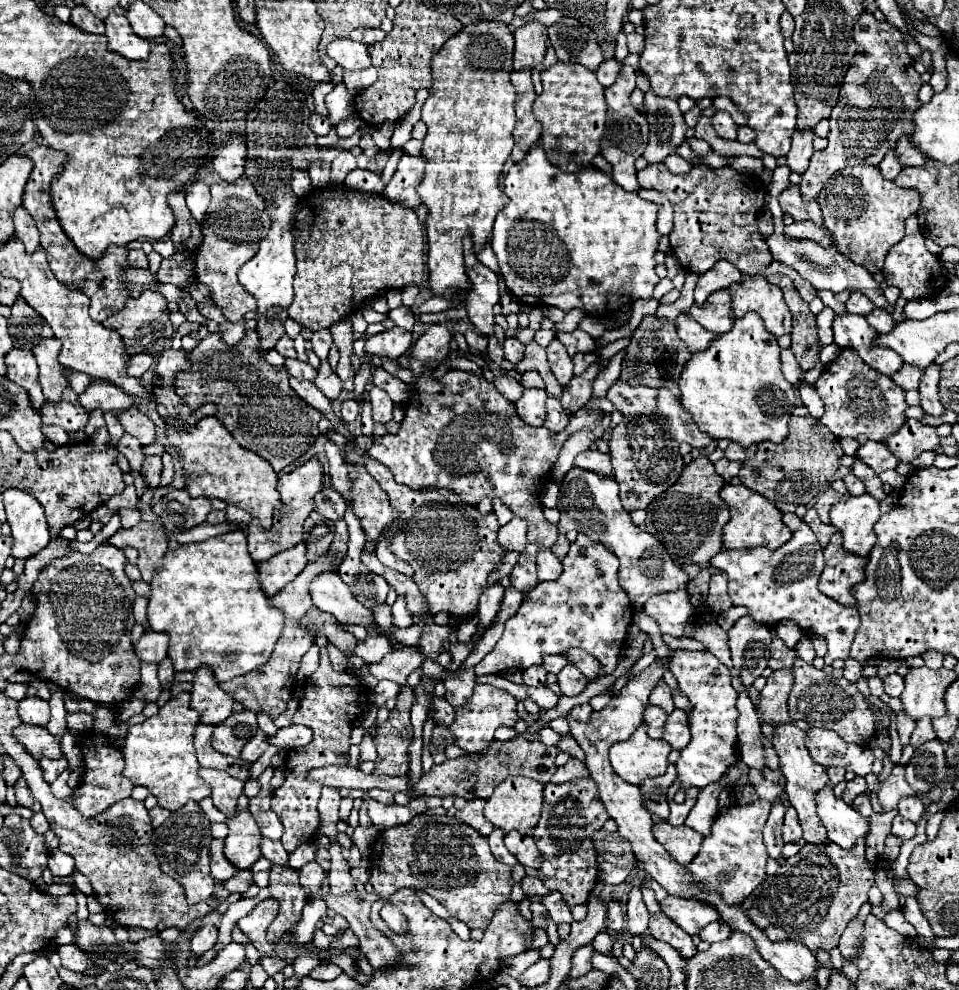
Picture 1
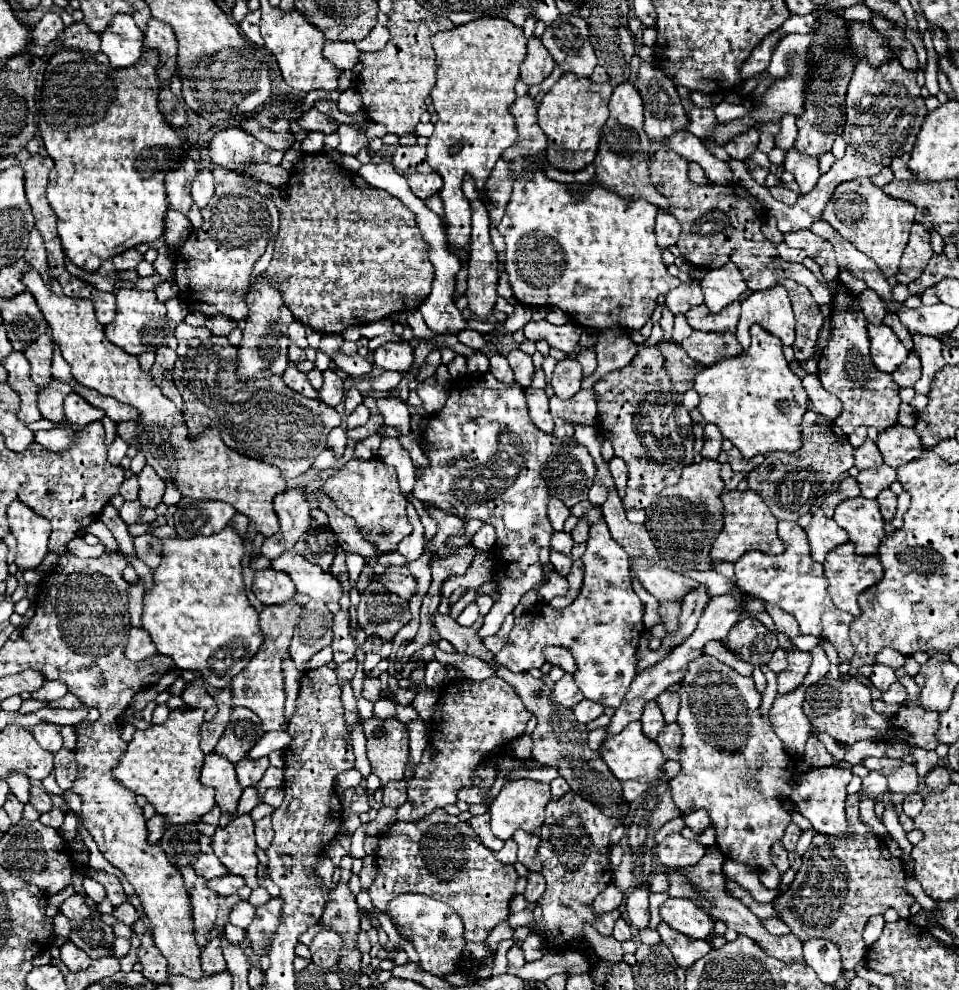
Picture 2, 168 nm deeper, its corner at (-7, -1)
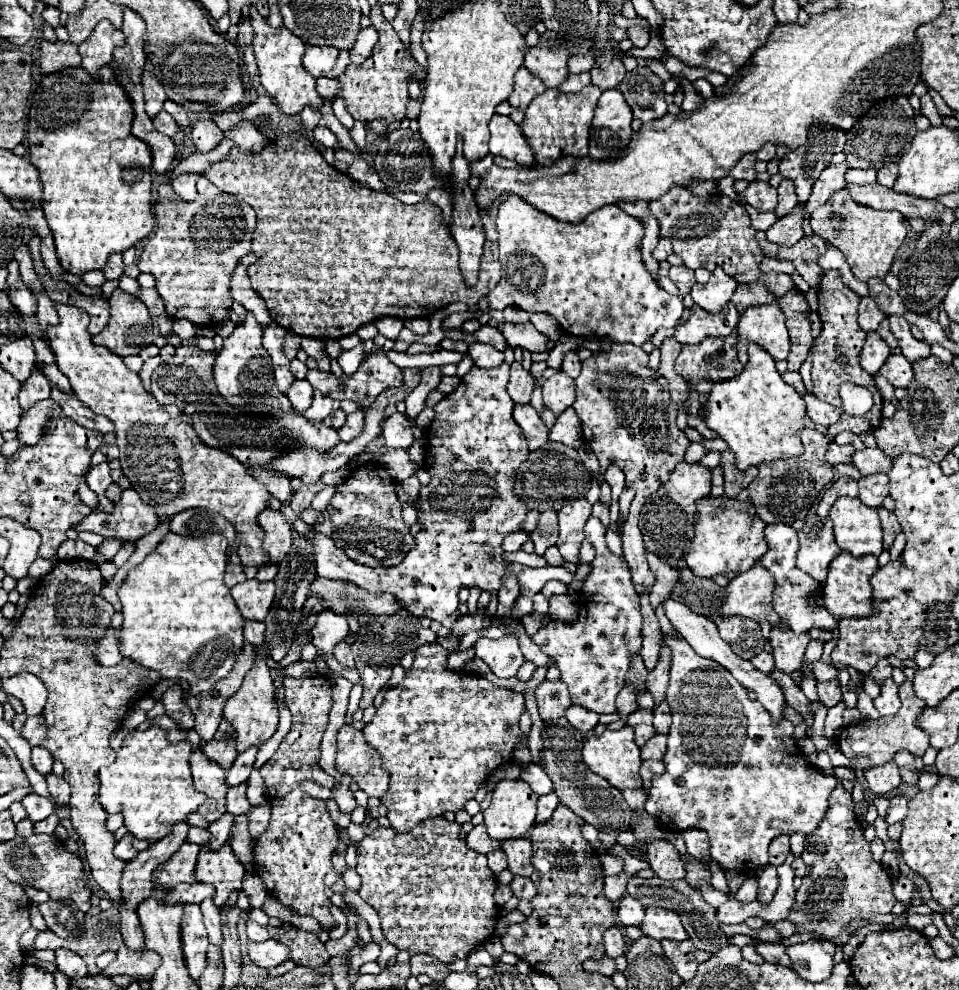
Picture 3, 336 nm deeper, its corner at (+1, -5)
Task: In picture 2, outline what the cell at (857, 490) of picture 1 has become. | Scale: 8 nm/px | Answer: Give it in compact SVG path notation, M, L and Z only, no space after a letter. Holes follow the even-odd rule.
M884 464L884 468L874 468L874 470L862 470L858 474L858 484L862 490L864 498L876 498L880 490L888 488L894 480L898 478L896 468Z

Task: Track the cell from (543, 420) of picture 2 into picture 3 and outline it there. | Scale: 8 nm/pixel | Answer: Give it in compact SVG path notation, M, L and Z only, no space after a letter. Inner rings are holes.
M530 404L516 406L514 408L514 420L522 428L530 452L540 450L548 442L548 428L546 428L542 418L538 416L538 412Z

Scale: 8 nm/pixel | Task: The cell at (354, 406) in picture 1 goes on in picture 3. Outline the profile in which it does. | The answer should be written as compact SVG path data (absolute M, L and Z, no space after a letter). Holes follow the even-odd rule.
M356 410L346 418L346 424L340 428L340 440L342 442L352 442L356 436L360 436L364 430L364 412Z

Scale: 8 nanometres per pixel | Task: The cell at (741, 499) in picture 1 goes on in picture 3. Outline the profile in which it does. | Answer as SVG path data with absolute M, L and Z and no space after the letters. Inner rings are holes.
M728 496L722 498L700 498L696 502L696 522L694 522L694 538L690 550L684 554L686 566L692 570L694 576L712 578L718 574L730 572L746 572L756 564L768 550L764 540L762 520L758 518L752 502L740 502Z

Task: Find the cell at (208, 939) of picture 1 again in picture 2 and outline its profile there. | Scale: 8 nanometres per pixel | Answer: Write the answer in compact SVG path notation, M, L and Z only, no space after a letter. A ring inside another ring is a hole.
M214 936L210 938L210 942L202 948L202 970L204 974L216 974L226 970L226 960L222 956L222 946L220 946L220 938Z

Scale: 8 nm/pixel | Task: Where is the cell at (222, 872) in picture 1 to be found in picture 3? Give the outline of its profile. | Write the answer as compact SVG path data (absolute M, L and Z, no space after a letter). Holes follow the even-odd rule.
M182 844L182 848L164 864L154 870L154 886L170 890L180 882L196 882L194 880L194 864L198 858L198 844Z

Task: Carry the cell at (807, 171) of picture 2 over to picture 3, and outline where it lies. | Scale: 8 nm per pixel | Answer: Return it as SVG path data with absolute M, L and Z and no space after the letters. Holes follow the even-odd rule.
M782 180L778 186L778 206L776 206L774 214L778 218L782 218L782 216L790 214L796 204L798 204L798 200L794 196L794 186L790 184L790 180Z

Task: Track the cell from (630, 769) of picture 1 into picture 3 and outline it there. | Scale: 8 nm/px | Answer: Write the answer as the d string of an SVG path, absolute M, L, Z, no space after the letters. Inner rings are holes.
M630 726L614 732L606 730L602 736L588 736L584 740L584 750L582 750L582 762L598 776L608 780L614 788L626 790L626 788L638 788L642 784L638 770L642 766L640 760L640 748L634 742L634 730Z

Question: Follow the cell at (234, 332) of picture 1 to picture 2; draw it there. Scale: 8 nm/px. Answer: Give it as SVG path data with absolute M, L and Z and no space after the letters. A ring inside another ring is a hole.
M212 316L212 318L206 322L206 326L208 326L208 330L210 330L212 334L216 334L216 336L228 336L228 334L238 326L238 322L230 320L228 316Z

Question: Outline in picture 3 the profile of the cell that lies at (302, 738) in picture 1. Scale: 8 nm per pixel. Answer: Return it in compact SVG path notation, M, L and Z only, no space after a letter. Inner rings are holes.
M248 748L246 752L238 754L236 762L232 764L232 768L230 768L228 774L226 774L226 784L228 784L228 788L238 786L238 784L242 784L242 782L248 780L250 772L252 772L252 768L254 768L256 752L258 752L258 748Z

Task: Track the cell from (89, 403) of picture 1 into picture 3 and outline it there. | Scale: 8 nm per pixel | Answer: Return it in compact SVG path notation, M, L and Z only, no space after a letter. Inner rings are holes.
M46 398L42 402L36 402L30 410L22 410L22 418L16 428L20 446L38 444L38 440L42 436L42 428L46 426L46 420L50 420L48 410L54 410L54 408L60 410L60 406L52 398Z

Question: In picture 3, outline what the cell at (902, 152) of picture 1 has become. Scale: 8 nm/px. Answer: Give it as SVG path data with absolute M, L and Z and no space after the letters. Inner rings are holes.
M896 164L882 166L882 168L878 170L878 184L886 186L886 188L892 188L892 184L894 184L894 180L896 180L896 172L898 172Z

